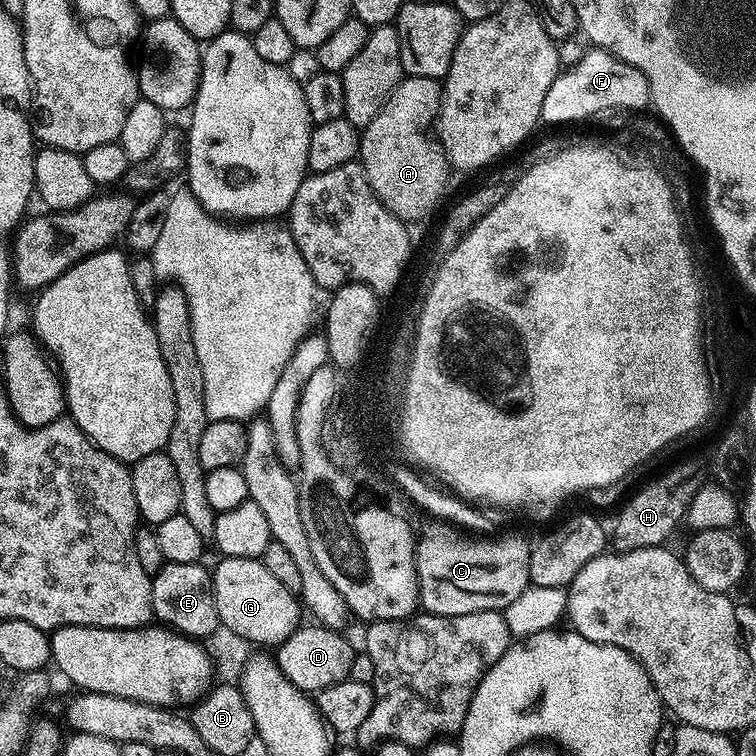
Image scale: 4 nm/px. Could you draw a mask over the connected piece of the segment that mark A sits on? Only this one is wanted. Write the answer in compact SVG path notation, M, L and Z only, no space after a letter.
M405 76L388 95L382 110L362 130L358 163L372 192L397 218L420 220L440 200L448 184L450 165L433 131L440 115L442 84L434 78Z

